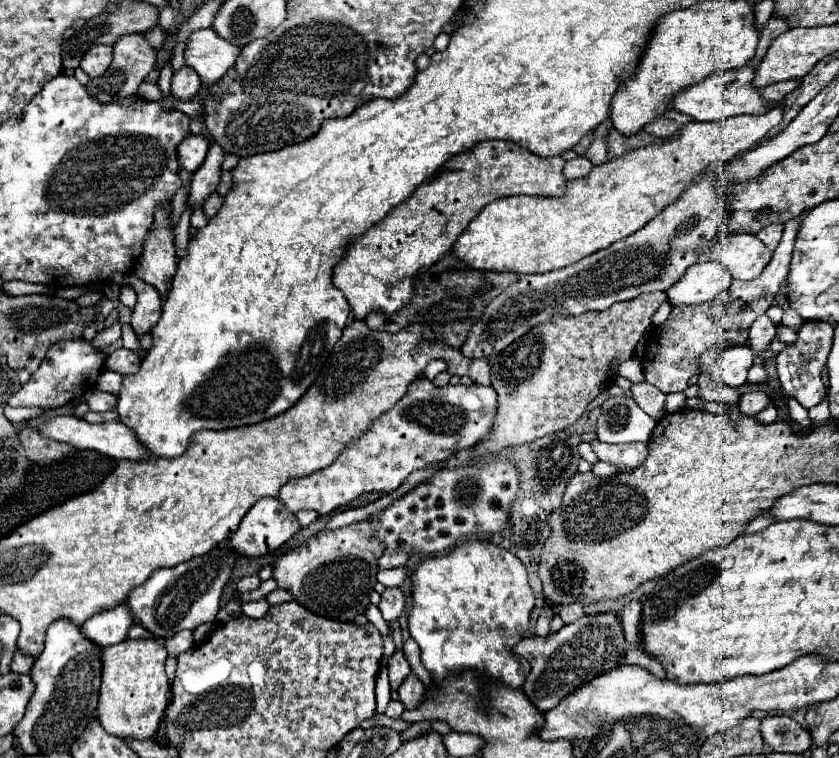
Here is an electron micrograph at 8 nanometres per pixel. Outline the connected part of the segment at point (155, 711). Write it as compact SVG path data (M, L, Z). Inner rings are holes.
M125 639L103 653L103 683L97 707L97 719L103 729L121 739L151 739L157 733L165 707L169 703L169 681L165 675L167 649L155 639Z

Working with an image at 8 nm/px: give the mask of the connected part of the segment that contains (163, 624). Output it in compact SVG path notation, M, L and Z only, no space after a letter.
M223 543L187 563L155 571L143 585L129 593L125 603L131 607L135 621L159 639L173 637L183 629L195 629L197 625L215 621L223 587L231 579L237 559L239 555L227 543Z

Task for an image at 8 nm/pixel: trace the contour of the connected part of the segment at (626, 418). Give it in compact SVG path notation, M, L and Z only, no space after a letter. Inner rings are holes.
M611 397L601 405L597 419L597 439L603 443L635 443L649 441L655 421L645 415L631 397Z

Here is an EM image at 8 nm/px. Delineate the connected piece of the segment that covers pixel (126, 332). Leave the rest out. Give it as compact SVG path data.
M123 325L123 333L121 333L121 341L123 341L123 347L129 347L129 349L135 349L135 351L139 351L141 355L143 355L143 351L141 351L141 347L139 347L139 343L137 343L137 335L135 335L135 331L133 331L133 327L131 325Z

